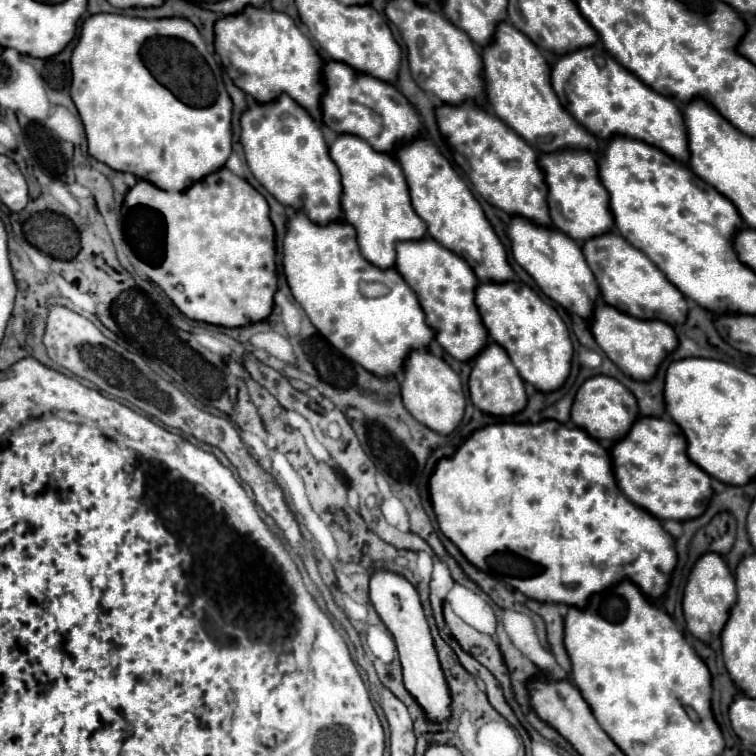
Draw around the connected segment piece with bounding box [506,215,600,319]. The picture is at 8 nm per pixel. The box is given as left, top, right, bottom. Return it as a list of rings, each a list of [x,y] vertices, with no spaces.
[[[514,215],[506,229],[508,239],[512,241],[512,255],[516,263],[538,283],[540,291],[582,319],[592,317],[592,309],[598,301],[600,289],[584,261],[580,245],[570,239],[566,233],[560,233],[556,227],[542,227],[526,217]]]

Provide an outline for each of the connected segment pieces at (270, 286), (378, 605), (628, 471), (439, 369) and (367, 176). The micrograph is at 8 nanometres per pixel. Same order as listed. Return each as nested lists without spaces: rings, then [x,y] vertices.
[[[222,167],[216,173],[210,173],[208,177],[196,181],[188,191],[162,191],[156,185],[148,183],[148,181],[138,181],[126,195],[124,199],[124,235],[126,241],[134,253],[134,269],[138,273],[142,273],[144,277],[148,277],[150,281],[154,281],[156,285],[162,287],[162,291],[172,299],[172,303],[188,317],[194,321],[204,321],[204,323],[212,323],[212,325],[222,325],[222,327],[244,327],[256,321],[264,321],[270,311],[272,311],[272,295],[276,291],[276,249],[274,249],[274,227],[268,219],[268,203],[264,199],[262,193],[258,193],[256,189],[252,189],[252,185],[248,181],[244,181],[242,177],[234,175],[230,169]]]
[[[376,569],[376,573],[372,573],[370,577],[370,603],[374,605],[382,623],[388,627],[396,641],[404,671],[404,687],[424,709],[424,715],[430,723],[448,721],[452,715],[452,695],[440,667],[434,639],[430,635],[430,627],[424,617],[416,589],[412,589],[412,583],[398,573],[388,573],[388,569]]]
[[[658,417],[636,419],[636,425],[614,445],[612,461],[616,481],[624,495],[654,517],[684,521],[704,513],[712,495],[710,475],[688,459],[686,437],[672,421]]]
[[[412,349],[404,361],[402,401],[416,421],[442,435],[448,435],[456,429],[456,425],[462,421],[466,405],[458,373],[444,359],[434,357],[426,349]]]
[[[350,133],[336,137],[330,145],[330,157],[342,175],[342,211],[346,223],[356,229],[360,253],[376,267],[394,267],[394,245],[398,241],[416,241],[426,237],[426,225],[412,209],[402,167],[390,153],[374,151],[362,137]]]

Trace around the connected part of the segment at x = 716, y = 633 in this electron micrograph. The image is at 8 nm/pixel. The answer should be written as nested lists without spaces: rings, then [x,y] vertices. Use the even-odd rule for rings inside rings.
[[[704,553],[690,569],[690,575],[684,587],[682,611],[686,617],[688,631],[704,643],[710,643],[712,639],[720,637],[724,621],[728,619],[728,611],[734,603],[736,603],[736,585],[734,585],[732,571],[728,569],[728,565],[718,553]]]

